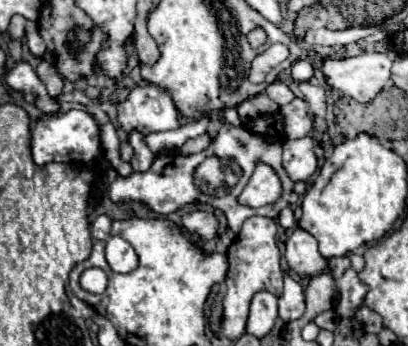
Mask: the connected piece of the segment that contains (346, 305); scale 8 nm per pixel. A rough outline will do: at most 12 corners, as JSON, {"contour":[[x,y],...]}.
{"contour":[[348,268],[336,280],[340,318],[354,318],[370,292],[358,274]]}

